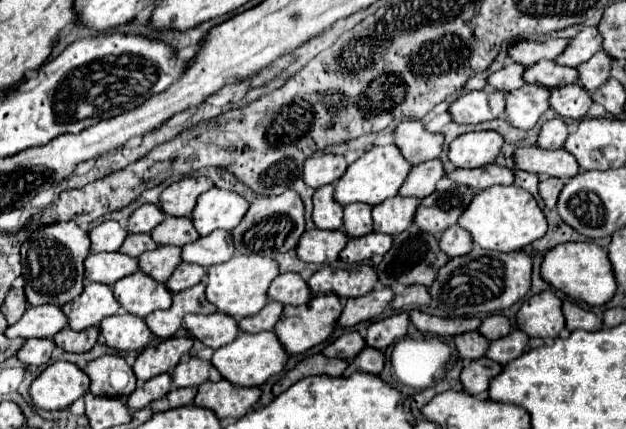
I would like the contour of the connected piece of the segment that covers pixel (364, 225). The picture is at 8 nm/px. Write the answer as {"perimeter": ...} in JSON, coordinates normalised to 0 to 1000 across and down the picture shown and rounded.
{"perimeter":[[[561,473],[551,478],[551,543],[558,552],[580,552],[596,538],[596,506],[593,506],[596,483],[583,473]]]}

